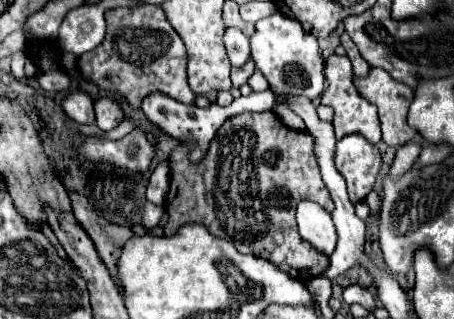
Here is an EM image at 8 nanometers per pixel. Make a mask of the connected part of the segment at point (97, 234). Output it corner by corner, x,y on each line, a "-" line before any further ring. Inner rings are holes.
71,192
71,204
73,204
73,214
77,218
77,222
83,226
83,230
87,232
87,236
93,240
99,258
103,260
103,264
107,266
113,282
117,284
117,290
123,294
123,286
119,282
117,276
117,260
121,254
121,248
125,246
125,242
129,238
133,238
133,230
125,228
125,226
117,226
107,222
105,218
101,218
87,202
87,198

